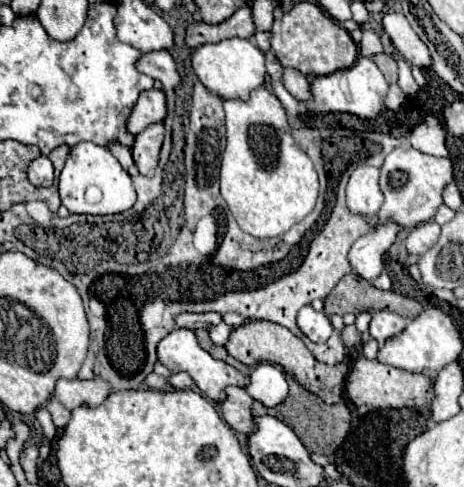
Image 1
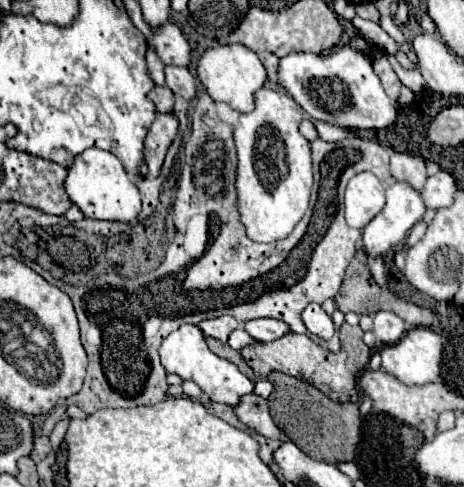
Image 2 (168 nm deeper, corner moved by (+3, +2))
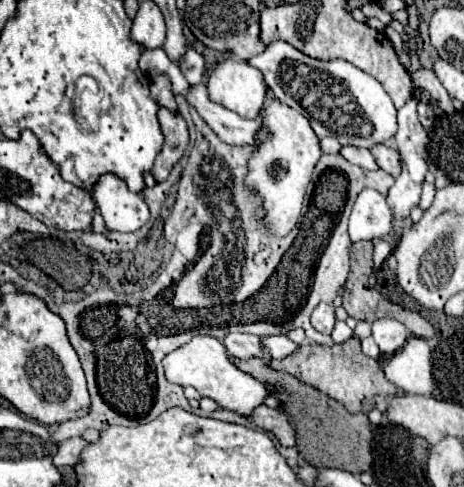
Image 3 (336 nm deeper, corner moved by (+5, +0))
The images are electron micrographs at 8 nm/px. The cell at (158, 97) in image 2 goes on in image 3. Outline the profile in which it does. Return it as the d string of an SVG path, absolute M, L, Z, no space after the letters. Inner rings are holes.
M167 76L153 78L153 82L151 82L151 98L159 106L163 106L163 108L167 108L171 112L177 110L177 104L175 104L175 98L173 98L173 92L171 92L171 84L169 84Z

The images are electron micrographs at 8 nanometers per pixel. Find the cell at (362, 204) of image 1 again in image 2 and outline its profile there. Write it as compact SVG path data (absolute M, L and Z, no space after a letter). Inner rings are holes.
M361 172L347 184L345 218L351 228L363 230L385 206L385 184L371 172Z

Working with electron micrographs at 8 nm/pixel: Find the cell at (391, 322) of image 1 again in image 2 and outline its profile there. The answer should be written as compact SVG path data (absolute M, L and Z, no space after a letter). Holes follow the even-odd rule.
M377 312L373 316L373 334L383 346L395 344L409 330L409 326L393 312Z

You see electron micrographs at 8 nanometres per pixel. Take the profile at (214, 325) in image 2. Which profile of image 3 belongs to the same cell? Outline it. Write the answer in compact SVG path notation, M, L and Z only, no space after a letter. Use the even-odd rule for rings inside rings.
M229 332L227 336L223 336L221 342L231 356L237 356L237 358L259 356L265 362L271 360L271 358L267 358L267 352L259 346L259 338L253 336L253 334L233 334L233 332Z

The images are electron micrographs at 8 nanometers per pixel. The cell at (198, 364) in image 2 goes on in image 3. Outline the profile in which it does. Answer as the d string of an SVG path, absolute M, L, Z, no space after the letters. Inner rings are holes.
M195 334L187 344L169 352L163 358L163 368L169 382L175 382L179 386L193 386L201 396L207 396L221 408L239 412L243 416L249 416L259 404L263 404L263 398L269 394L269 390L259 380L235 368L227 356L225 346L207 334Z

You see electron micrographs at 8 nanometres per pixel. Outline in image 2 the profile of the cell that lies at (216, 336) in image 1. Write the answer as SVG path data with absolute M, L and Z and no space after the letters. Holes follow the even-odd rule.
M235 330L231 336L229 336L229 340L227 340L227 344L231 346L231 348L235 348L235 350L241 350L241 348L245 348L245 346L251 346L251 344L255 344L257 340L253 338L253 336L249 336L245 330Z

